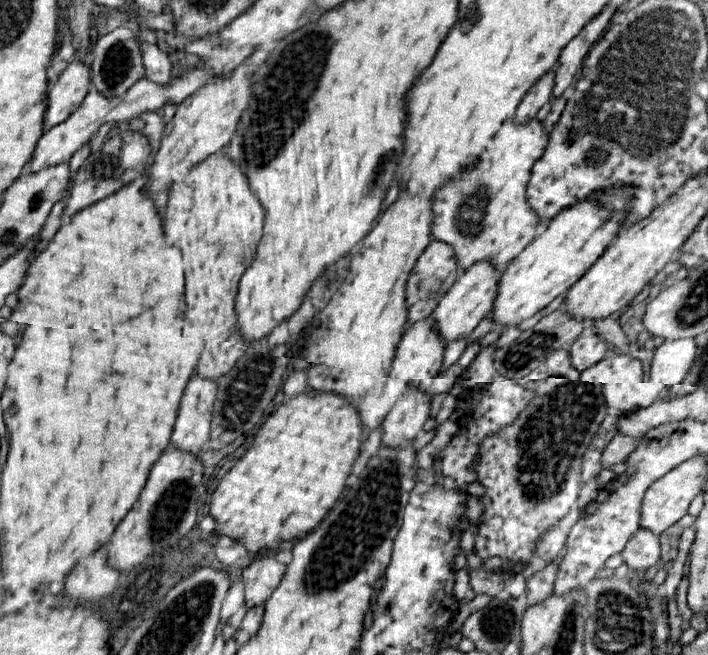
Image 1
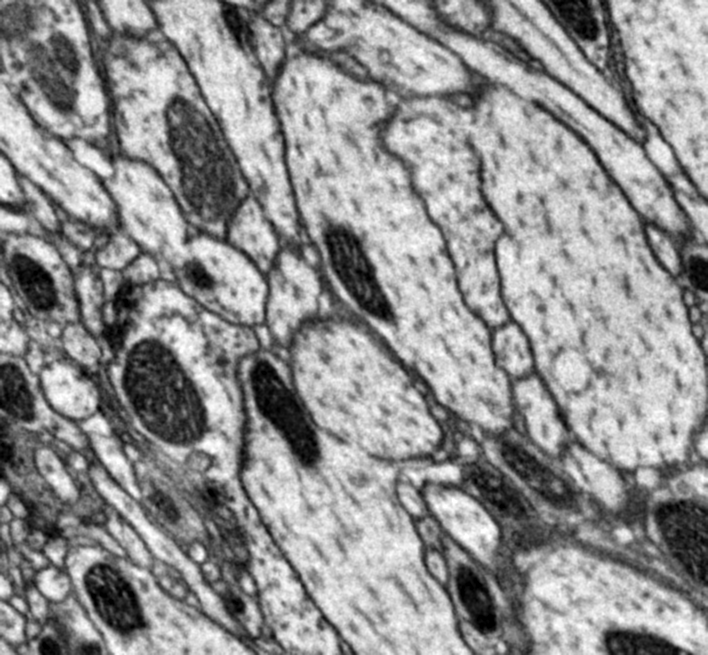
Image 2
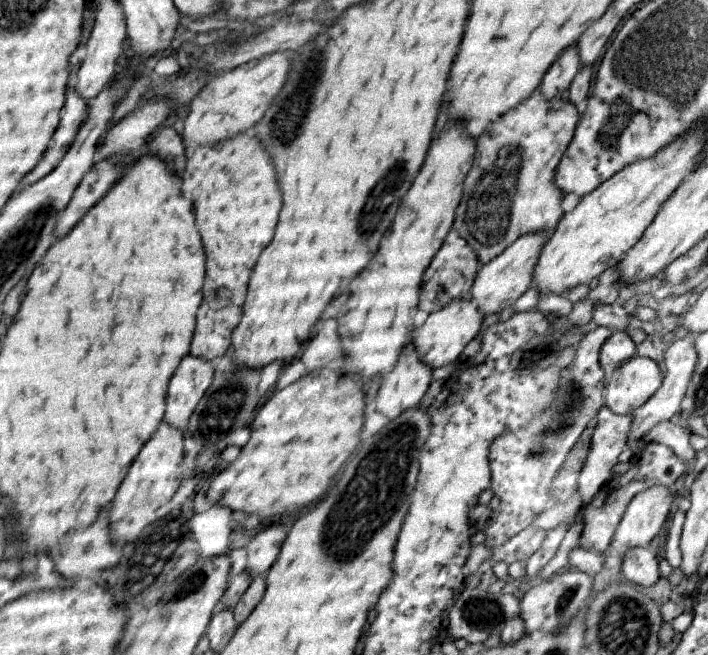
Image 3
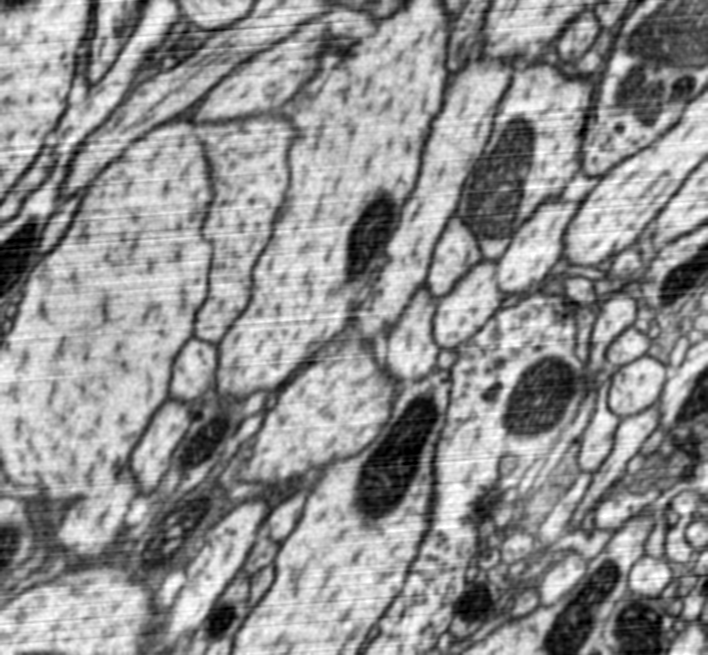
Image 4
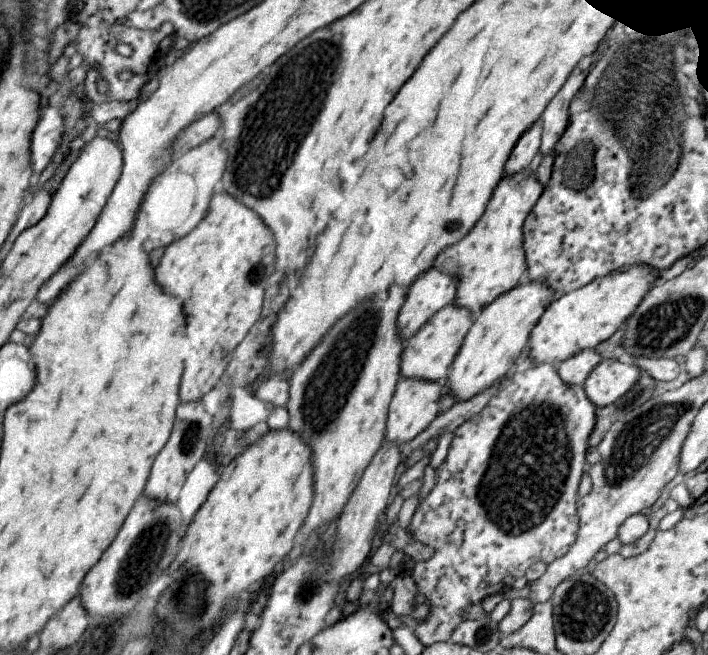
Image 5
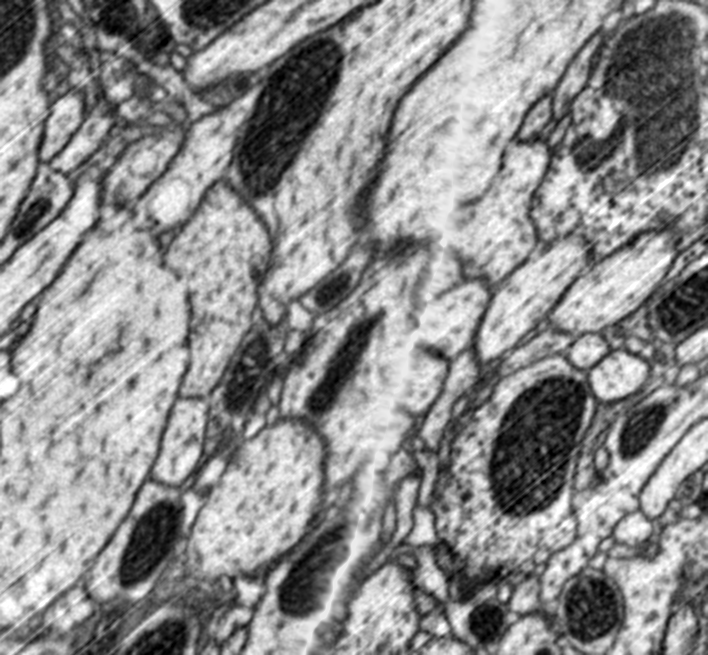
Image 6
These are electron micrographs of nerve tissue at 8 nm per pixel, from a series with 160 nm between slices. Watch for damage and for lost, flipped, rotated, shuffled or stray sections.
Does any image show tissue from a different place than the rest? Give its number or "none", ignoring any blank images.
none

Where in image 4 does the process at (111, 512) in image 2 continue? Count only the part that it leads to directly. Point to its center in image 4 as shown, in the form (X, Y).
(565, 574)

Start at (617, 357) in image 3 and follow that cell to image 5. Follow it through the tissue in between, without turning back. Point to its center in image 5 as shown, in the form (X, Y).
(574, 370)

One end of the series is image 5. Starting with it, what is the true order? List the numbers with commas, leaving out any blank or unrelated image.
5, 6, 1, 3, 4, 2

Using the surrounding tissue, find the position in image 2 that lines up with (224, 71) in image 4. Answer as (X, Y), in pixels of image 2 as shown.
(483, 71)

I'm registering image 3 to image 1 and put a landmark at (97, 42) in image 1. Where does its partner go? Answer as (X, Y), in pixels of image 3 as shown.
(109, 43)

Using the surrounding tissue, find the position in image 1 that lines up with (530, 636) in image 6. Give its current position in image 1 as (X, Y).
(540, 644)

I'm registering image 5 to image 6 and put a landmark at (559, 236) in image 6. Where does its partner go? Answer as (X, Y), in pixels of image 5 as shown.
(557, 243)

